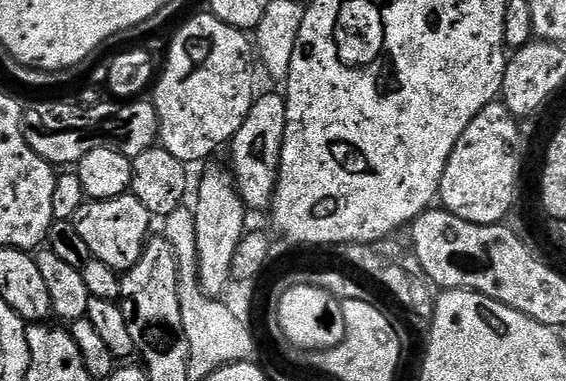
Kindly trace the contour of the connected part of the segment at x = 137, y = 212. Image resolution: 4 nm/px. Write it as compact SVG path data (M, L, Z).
M127 192L114 199L85 200L84 205L78 207L78 211L72 216L72 222L74 227L78 227L78 235L82 235L82 240L90 246L93 258L106 263L108 267L114 267L117 273L123 275L130 267L134 267L134 263L138 263L138 259L142 259L142 251L150 236L148 228L154 224L154 218L150 211L146 211L146 207L142 207L142 203L138 203L138 199L132 196L131 192Z

